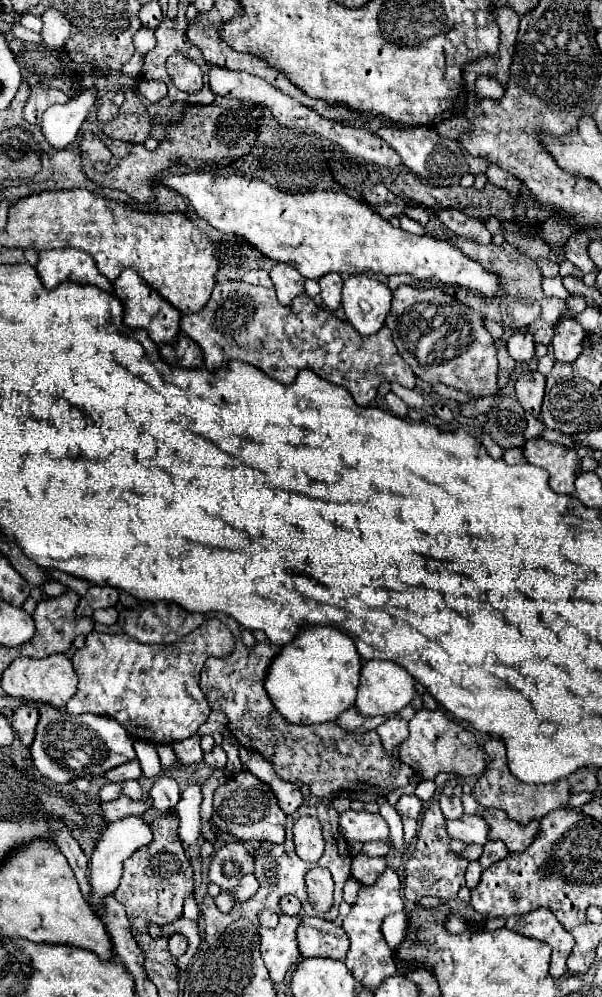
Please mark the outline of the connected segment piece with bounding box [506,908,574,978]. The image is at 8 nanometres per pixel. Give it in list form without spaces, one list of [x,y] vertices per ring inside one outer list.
[[[538,908],[524,916],[512,916],[506,920],[506,928],[522,936],[542,940],[552,948],[550,976],[560,978],[568,970],[566,960],[574,946],[574,938],[564,930],[564,926],[558,922],[558,918],[550,910]]]

